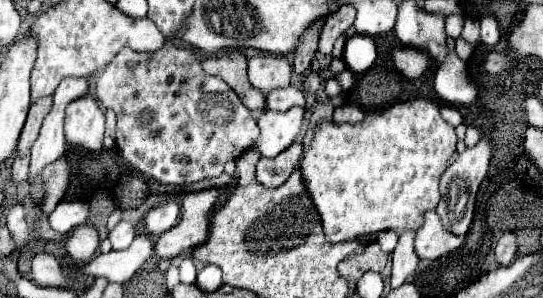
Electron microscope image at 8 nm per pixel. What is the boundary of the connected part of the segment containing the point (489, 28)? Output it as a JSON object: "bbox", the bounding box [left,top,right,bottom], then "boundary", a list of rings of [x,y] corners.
{"bbox":[480,17,500,45],"boundary":[[[484,17],[482,19],[482,29],[480,29],[480,41],[486,45],[496,45],[500,39],[500,29],[498,21],[494,17]]]}

